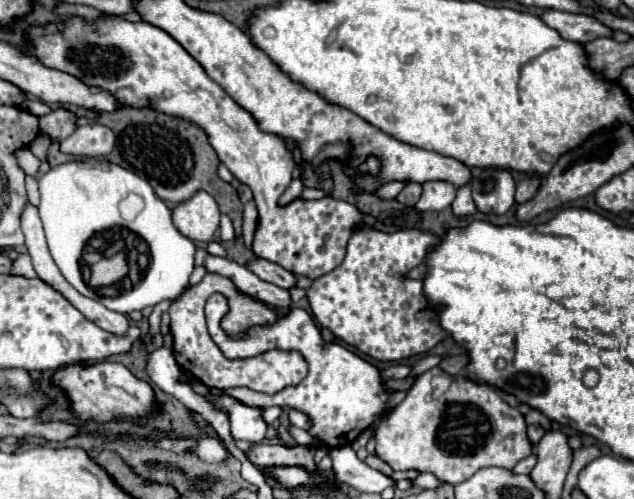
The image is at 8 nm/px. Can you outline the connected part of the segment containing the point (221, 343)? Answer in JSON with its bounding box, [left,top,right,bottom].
[205,293,389,448]

